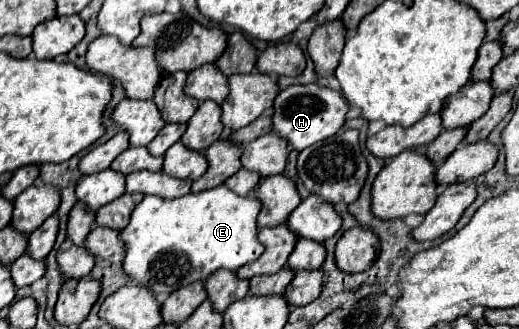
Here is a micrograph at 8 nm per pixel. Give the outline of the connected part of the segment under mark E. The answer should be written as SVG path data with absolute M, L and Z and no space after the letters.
M224 184L172 200L144 196L132 212L130 224L120 232L126 244L124 272L148 286L156 296L162 296L162 302L180 286L206 280L218 268L236 272L264 252L256 224L260 208L262 202L258 198L238 196Z

